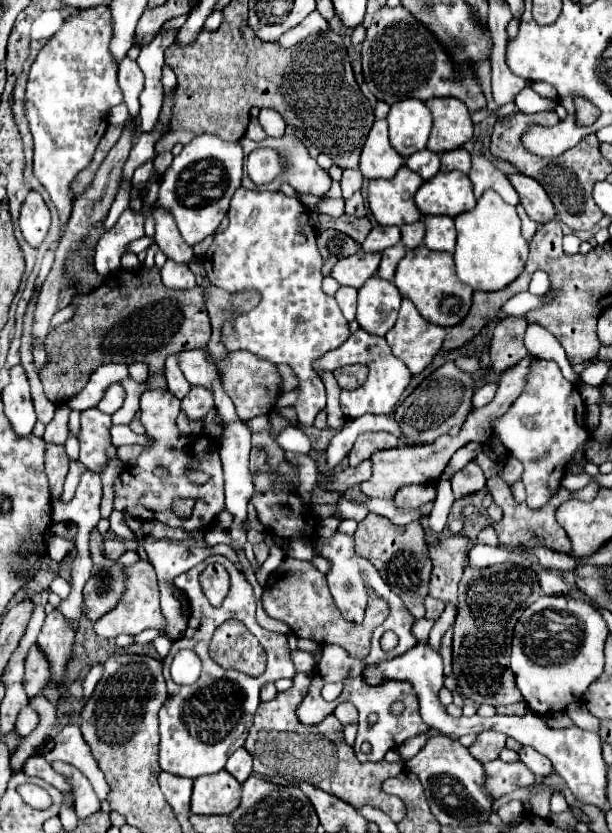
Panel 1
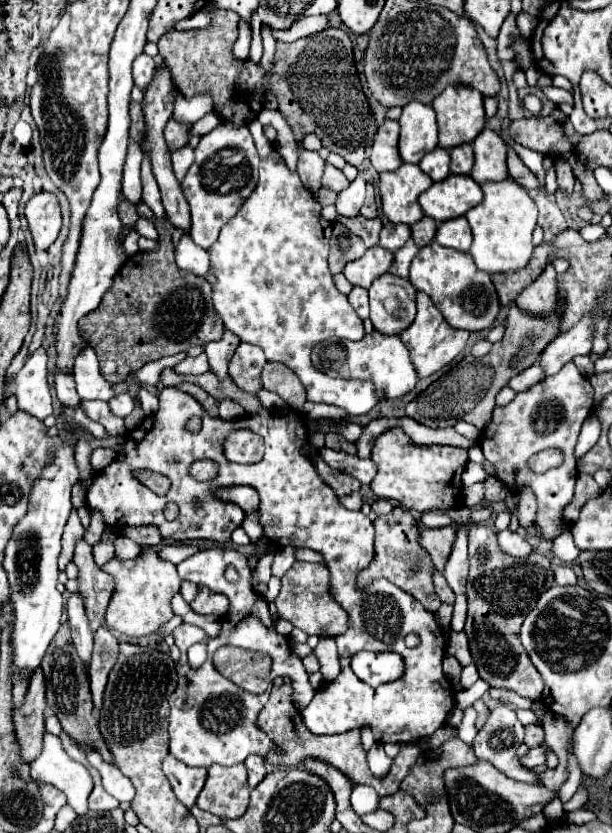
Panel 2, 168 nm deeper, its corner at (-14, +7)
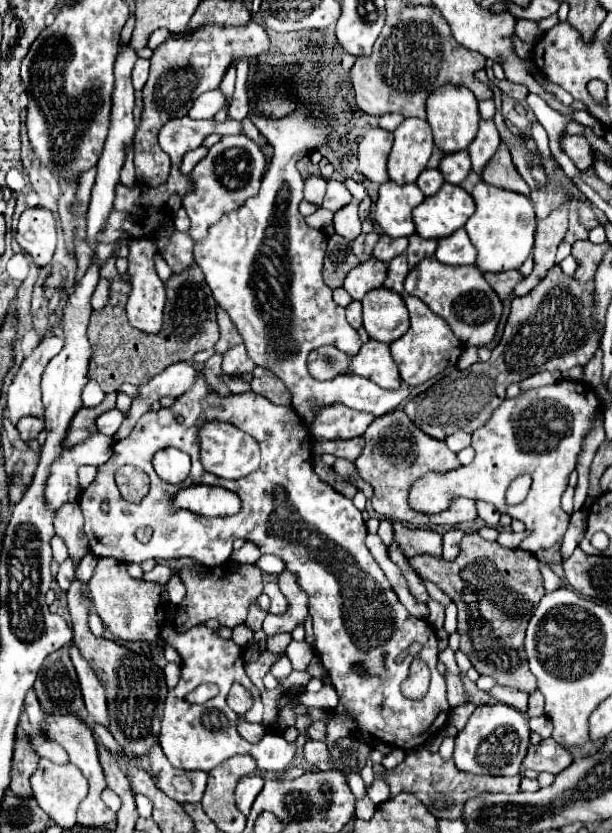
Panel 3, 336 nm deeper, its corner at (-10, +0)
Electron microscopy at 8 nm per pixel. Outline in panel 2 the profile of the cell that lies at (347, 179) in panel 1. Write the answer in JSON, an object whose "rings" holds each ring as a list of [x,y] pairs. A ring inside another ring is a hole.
{"rings":[[[358,172],[356,180],[352,180],[350,186],[338,194],[338,200],[336,200],[338,214],[356,216],[362,208],[364,194],[366,194],[366,180],[364,180],[364,174]]]}

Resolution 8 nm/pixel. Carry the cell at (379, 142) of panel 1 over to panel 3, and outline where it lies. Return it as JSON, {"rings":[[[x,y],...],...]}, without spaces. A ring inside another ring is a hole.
{"rings":[[[374,127],[366,131],[366,135],[360,139],[358,145],[358,171],[374,181],[374,183],[386,183],[386,161],[392,149],[394,135],[390,131],[384,131],[380,127]]]}

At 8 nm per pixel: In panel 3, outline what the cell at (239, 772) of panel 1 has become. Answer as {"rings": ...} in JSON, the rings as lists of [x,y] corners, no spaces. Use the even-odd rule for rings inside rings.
{"rings":[[[248,775],[238,781],[236,791],[234,791],[234,799],[236,799],[236,807],[240,809],[242,815],[248,817],[250,805],[254,803],[254,799],[262,791],[262,787],[264,787],[264,779],[260,775]]]}

